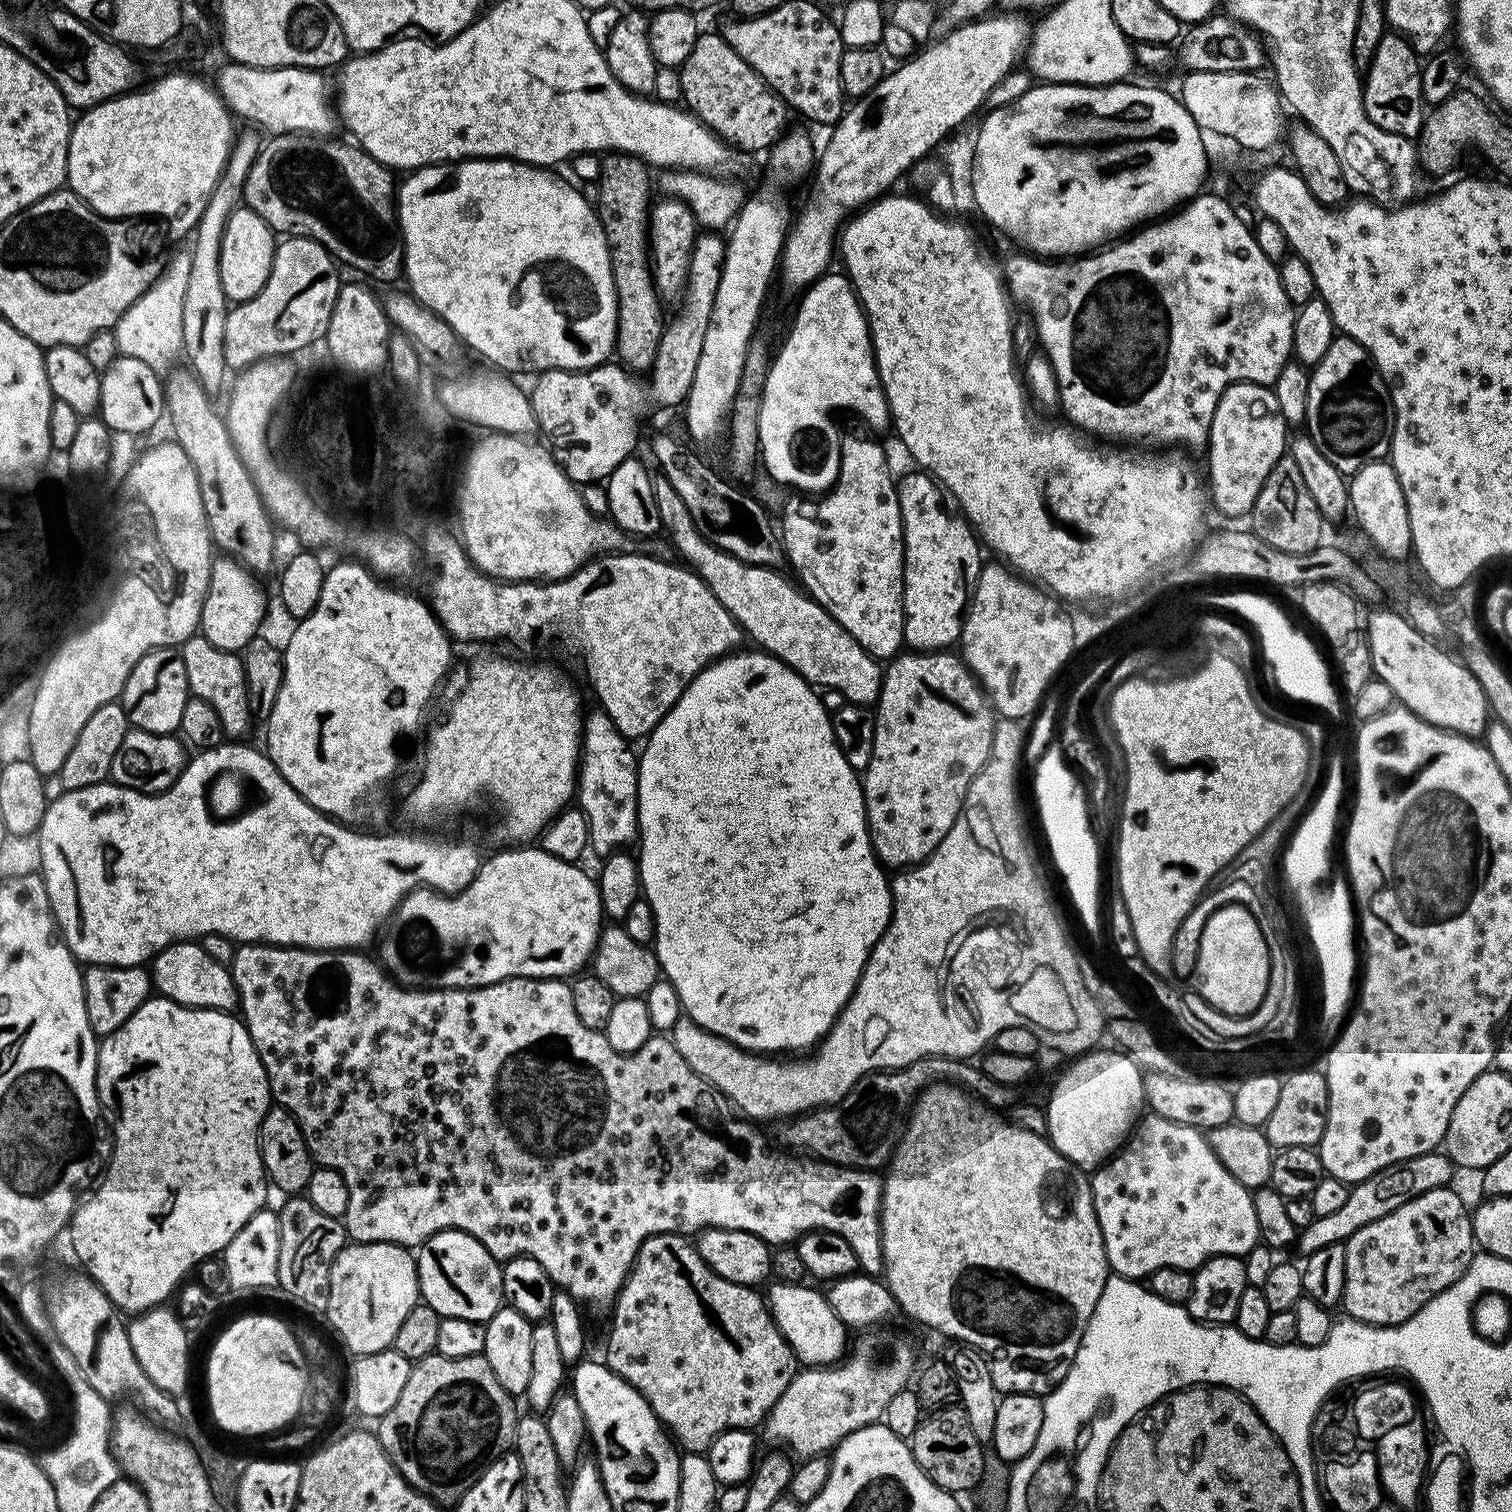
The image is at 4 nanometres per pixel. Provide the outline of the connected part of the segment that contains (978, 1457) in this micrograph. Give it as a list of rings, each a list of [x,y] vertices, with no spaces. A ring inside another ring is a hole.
[[[960,1406],[928,1412],[910,1437],[910,1447],[918,1466],[922,1466],[926,1475],[942,1490],[953,1494],[971,1493],[980,1483],[986,1448],[975,1436],[970,1419]]]

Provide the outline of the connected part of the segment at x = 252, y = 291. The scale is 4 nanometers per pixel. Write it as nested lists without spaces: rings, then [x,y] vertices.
[[[241,206],[228,219],[228,225],[222,238],[220,251],[220,273],[222,286],[229,301],[255,301],[257,294],[264,289],[268,276],[274,270],[272,255],[276,252],[276,240],[268,223],[247,206]]]

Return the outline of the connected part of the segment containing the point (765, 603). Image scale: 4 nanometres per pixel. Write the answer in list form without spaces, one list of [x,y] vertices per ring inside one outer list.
[[[653,471],[651,477],[663,531],[665,533],[668,531],[673,546],[680,551],[685,560],[683,563],[689,569],[695,570],[707,588],[714,594],[714,598],[718,598],[718,602],[722,602],[722,606],[726,606],[728,613],[744,629],[747,639],[749,641],[752,639],[756,643],[753,645],[759,646],[769,656],[777,656],[783,664],[793,668],[809,684],[819,686],[824,690],[829,688],[838,690],[849,704],[875,705],[880,698],[880,681],[882,679],[882,668],[876,657],[871,656],[818,601],[801,591],[795,583],[792,585],[783,576],[783,571],[742,562],[706,540],[698,530],[690,510],[686,510],[686,502],[682,502],[682,498],[678,498],[678,490],[674,490],[674,486],[670,486],[670,482],[664,477],[663,472]]]

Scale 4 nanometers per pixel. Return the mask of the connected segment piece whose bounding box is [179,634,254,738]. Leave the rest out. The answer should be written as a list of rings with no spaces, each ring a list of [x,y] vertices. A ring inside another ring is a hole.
[[[202,634],[191,636],[189,640],[185,640],[179,653],[186,666],[189,693],[210,702],[210,706],[214,706],[214,710],[222,722],[225,737],[247,737],[244,735],[247,734],[248,727],[254,724],[254,717],[248,705],[246,678],[240,656],[235,652],[223,652]]]

